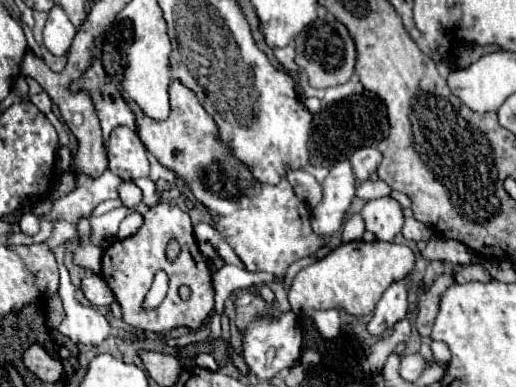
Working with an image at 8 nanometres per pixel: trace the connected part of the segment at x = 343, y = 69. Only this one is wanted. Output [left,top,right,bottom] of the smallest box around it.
[295,19,357,89]

